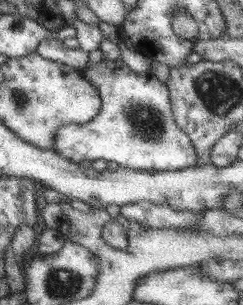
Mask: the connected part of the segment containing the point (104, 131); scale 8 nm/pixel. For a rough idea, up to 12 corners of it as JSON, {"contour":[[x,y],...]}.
{"contour":[[101,59],[91,123],[63,125],[57,152],[145,171],[199,164],[166,83]]}

